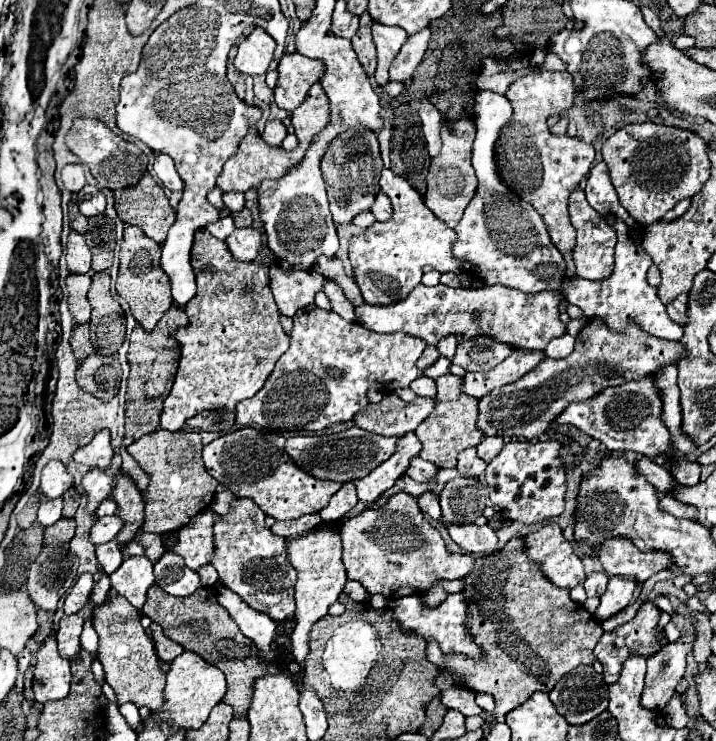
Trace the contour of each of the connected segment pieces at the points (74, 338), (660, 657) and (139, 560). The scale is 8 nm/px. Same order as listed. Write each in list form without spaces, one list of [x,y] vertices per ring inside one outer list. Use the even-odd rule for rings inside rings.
[[[89,324],[75,326],[75,330],[71,334],[71,348],[73,348],[77,362],[83,362],[89,354],[93,354],[93,346],[89,340]]]
[[[691,618],[691,630],[683,632],[677,642],[669,642],[647,658],[647,676],[641,702],[649,710],[663,710],[675,694],[675,686],[685,674],[685,658],[693,650],[693,642],[697,638],[697,622],[697,618]]]
[[[129,556],[111,576],[111,588],[127,598],[133,608],[141,610],[147,600],[147,590],[153,586],[153,564],[147,556]]]

